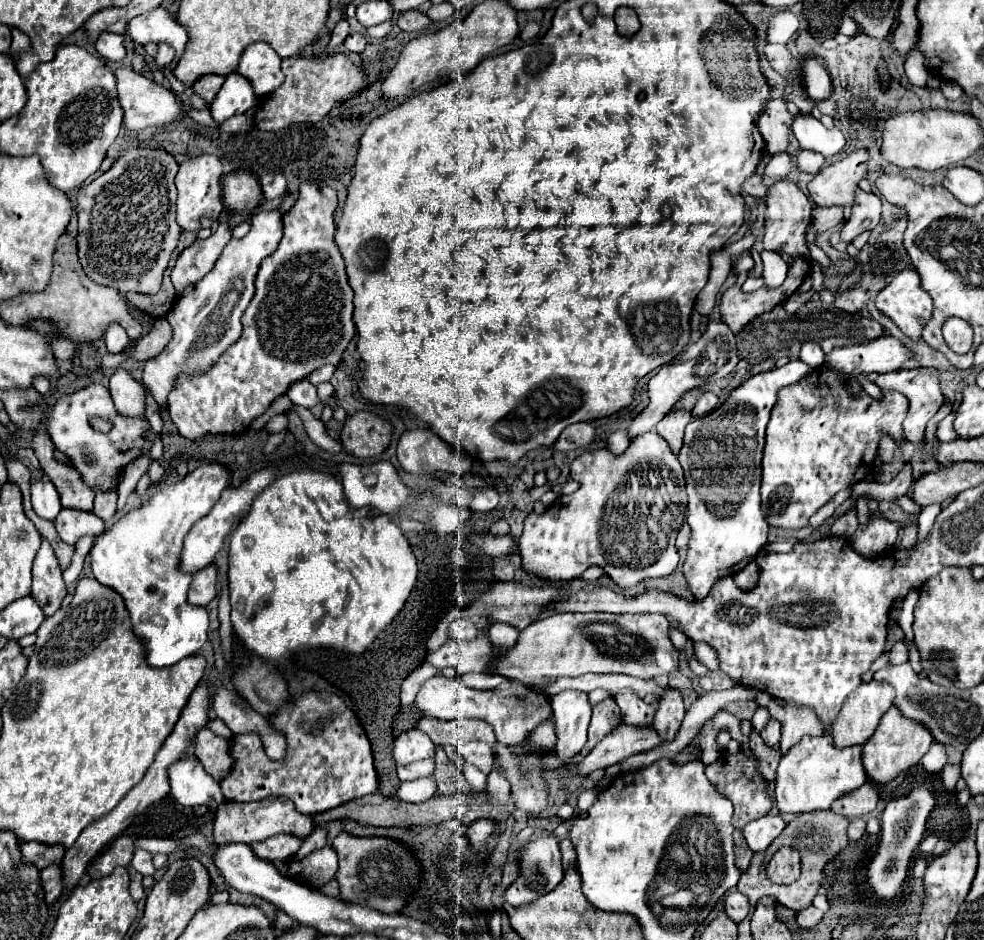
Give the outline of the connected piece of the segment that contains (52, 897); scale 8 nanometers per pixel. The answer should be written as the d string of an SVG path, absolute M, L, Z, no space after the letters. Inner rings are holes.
M51 865L47 869L41 871L41 885L43 885L43 893L45 893L45 903L51 905L59 899L59 891L61 891L61 867L59 865Z

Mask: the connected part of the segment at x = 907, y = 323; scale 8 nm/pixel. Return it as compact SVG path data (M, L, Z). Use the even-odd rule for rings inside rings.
M915 267L901 271L875 301L877 309L895 321L895 325L911 339L921 337L921 329L931 317L933 301L921 287L921 277Z

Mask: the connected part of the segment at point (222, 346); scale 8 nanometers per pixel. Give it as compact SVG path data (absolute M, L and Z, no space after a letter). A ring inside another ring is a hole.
M257 213L251 221L251 231L243 239L231 239L215 267L201 281L197 281L193 291L183 295L183 299L179 299L177 305L167 313L167 319L173 327L173 337L159 355L145 361L143 369L143 383L161 409L167 405L167 395L171 389L175 389L181 373L205 373L211 369L211 365L215 365L215 361L219 361L221 353L241 337L241 313L255 295L255 275L259 263L277 249L281 233L281 213Z

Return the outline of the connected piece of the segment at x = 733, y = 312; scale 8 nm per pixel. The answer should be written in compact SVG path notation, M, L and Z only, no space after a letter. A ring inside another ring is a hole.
M795 259L793 267L789 269L789 275L787 275L785 283L777 289L761 287L755 293L747 295L737 285L729 287L721 295L721 303L719 303L721 321L733 333L739 333L751 319L755 319L757 315L761 315L765 311L771 311L775 305L783 303L789 295L793 295L797 291L797 287L801 285L801 281L805 279L805 275L809 273L809 267L811 267L809 261Z

